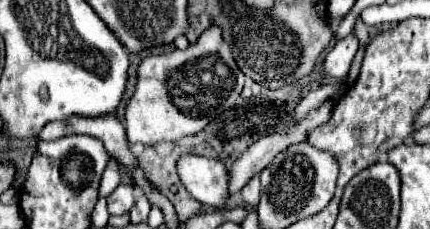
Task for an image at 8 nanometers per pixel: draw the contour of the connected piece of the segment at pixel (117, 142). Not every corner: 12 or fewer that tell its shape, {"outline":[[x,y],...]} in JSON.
{"outline":[[116,114],[68,116],[48,122],[40,140],[88,134],[116,162],[134,166]]}

